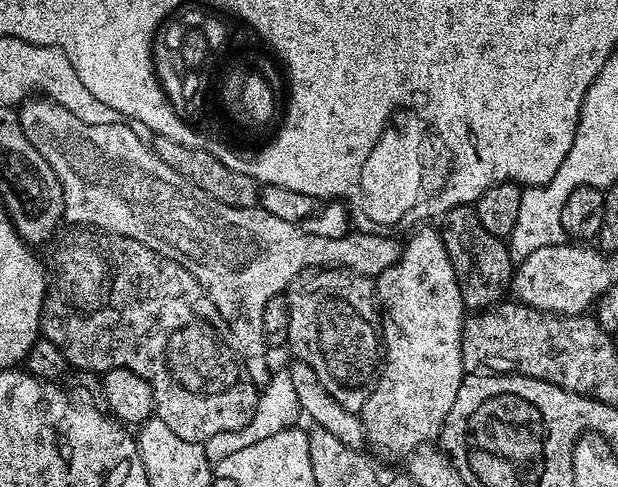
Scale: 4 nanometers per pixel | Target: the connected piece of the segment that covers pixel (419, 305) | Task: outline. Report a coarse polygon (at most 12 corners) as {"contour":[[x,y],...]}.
{"contour":[[440,229],[375,279],[383,361],[359,412],[378,459],[436,443],[467,311]]}

